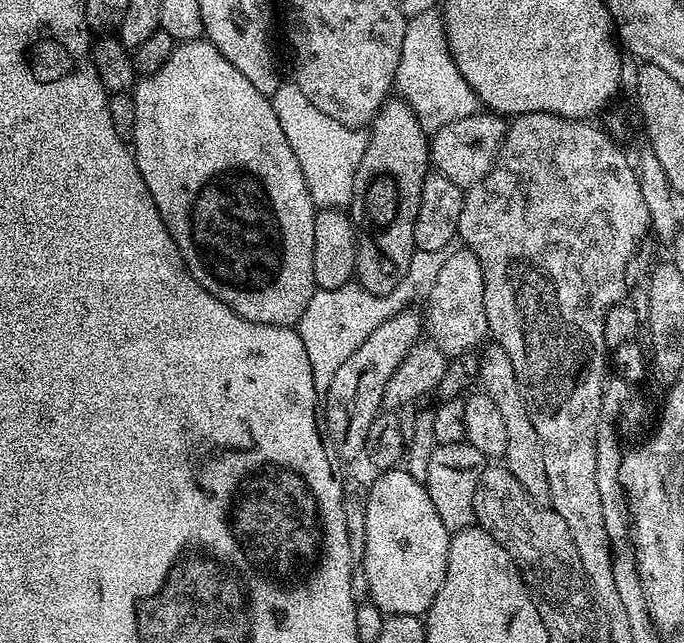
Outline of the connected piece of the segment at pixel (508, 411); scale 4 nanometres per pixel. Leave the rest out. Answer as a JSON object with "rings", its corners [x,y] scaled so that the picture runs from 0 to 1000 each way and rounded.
{"rings":[[[713,532],[700,543],[699,597],[728,630],[740,661],[740,706],[734,712],[737,726],[746,731],[746,737],[751,737],[751,743],[757,743],[757,756],[769,762],[781,782],[804,785],[804,743],[798,743],[798,712],[792,712],[792,687],[787,681],[787,669],[781,669],[781,656],[775,656],[775,638],[769,638],[769,625],[757,600],[757,582],[751,582],[751,569],[746,565],[746,551],[740,551],[731,535]]]}

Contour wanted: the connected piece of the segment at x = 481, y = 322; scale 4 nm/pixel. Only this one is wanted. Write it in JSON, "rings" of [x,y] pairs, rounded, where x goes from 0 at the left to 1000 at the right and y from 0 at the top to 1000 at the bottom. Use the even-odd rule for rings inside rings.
{"rings":[[[677,386],[655,403],[635,434],[633,448],[624,457],[626,491],[623,485],[623,516],[630,533],[639,535],[656,557],[671,557],[692,544],[700,543],[715,521],[711,501],[711,470],[708,468],[708,428],[699,401],[686,386]]]}

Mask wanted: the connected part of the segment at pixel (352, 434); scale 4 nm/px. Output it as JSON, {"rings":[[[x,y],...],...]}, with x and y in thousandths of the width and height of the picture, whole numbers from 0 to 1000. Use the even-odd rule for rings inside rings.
{"rings":[[[592,482],[576,488],[567,499],[558,501],[556,507],[538,526],[512,557],[501,563],[488,580],[484,589],[482,603],[471,616],[471,659],[477,667],[477,684],[482,692],[484,701],[497,709],[522,709],[525,711],[532,701],[535,675],[541,669],[541,656],[558,639],[558,613],[564,607],[564,594],[570,594],[570,582],[582,575],[588,557],[594,557],[596,546],[605,540],[617,523],[617,491],[605,482]]]}

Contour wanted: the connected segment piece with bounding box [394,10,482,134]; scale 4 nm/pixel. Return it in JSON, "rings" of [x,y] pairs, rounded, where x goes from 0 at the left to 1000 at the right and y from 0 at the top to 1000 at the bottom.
{"rings":[[[633,16],[598,30],[594,53],[588,59],[588,84],[577,103],[576,117],[579,137],[585,142],[580,145],[608,173],[614,198],[621,207],[639,205],[658,190],[670,190],[670,184],[694,180],[703,173],[702,154],[675,121],[670,103],[655,82],[649,28],[642,17]]]}

